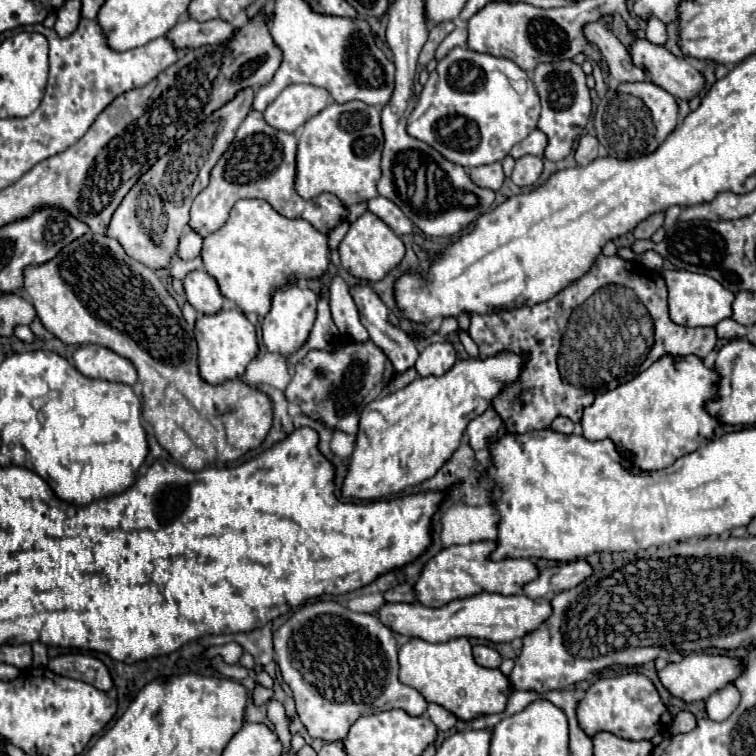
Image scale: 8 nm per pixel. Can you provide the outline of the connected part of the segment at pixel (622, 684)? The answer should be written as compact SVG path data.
M626 673L610 679L598 679L578 705L580 727L594 737L598 731L610 731L622 739L642 741L668 729L672 715L662 703L654 683L642 673Z

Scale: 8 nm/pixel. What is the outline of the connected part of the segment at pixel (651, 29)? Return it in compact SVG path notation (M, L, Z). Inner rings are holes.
M648 15L646 17L646 39L656 43L656 45L664 45L666 41L666 27L658 17Z

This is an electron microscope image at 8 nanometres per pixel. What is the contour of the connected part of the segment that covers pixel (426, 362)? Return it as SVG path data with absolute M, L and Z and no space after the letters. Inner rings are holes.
M448 341L430 343L420 351L414 369L418 371L420 377L444 375L454 365L454 361L456 361L456 351Z

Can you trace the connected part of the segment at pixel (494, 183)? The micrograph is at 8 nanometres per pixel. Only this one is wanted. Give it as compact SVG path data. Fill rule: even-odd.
M502 163L472 167L472 169L468 169L468 175L478 187L486 187L486 189L492 189L492 191L498 191L502 187L502 183L504 183Z

